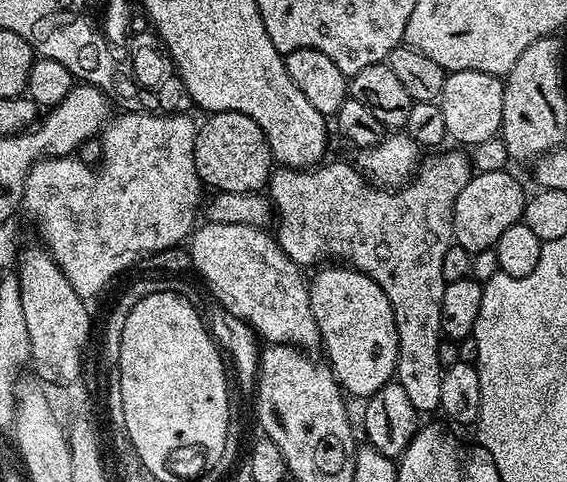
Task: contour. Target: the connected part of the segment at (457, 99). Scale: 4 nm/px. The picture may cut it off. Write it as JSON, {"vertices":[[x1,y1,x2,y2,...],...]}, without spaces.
{"vertices":[[454,71,445,74,438,102,442,117,446,120,448,139,475,145,497,138,502,125,503,100,504,79,499,74,490,71]]}

